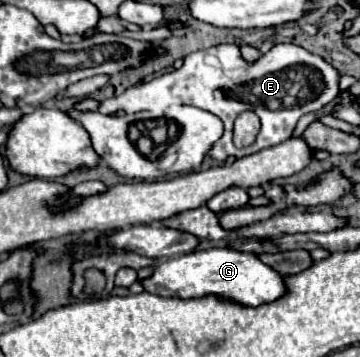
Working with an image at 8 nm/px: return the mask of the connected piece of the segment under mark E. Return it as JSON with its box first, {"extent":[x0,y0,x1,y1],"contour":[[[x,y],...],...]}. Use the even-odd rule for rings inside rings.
{"extent":[74,43,340,161],"contour":[[[276,43],[268,53],[260,55],[260,59],[252,63],[244,61],[238,45],[216,45],[210,49],[190,53],[188,57],[184,57],[184,65],[172,73],[164,73],[146,83],[138,81],[136,85],[128,87],[122,95],[104,101],[86,97],[78,101],[74,109],[96,111],[104,115],[110,115],[118,109],[126,113],[138,113],[138,111],[168,109],[168,97],[178,99],[178,103],[182,105],[194,105],[198,109],[204,109],[220,117],[220,121],[224,123],[224,133],[220,141],[212,145],[208,155],[218,161],[224,161],[230,155],[240,159],[290,139],[298,119],[306,113],[314,113],[330,105],[336,99],[338,91],[340,91],[338,69],[320,55],[314,55],[300,45]],[[244,111],[254,111],[258,115],[260,133],[252,145],[238,149],[232,143],[232,125],[234,119]]]}

